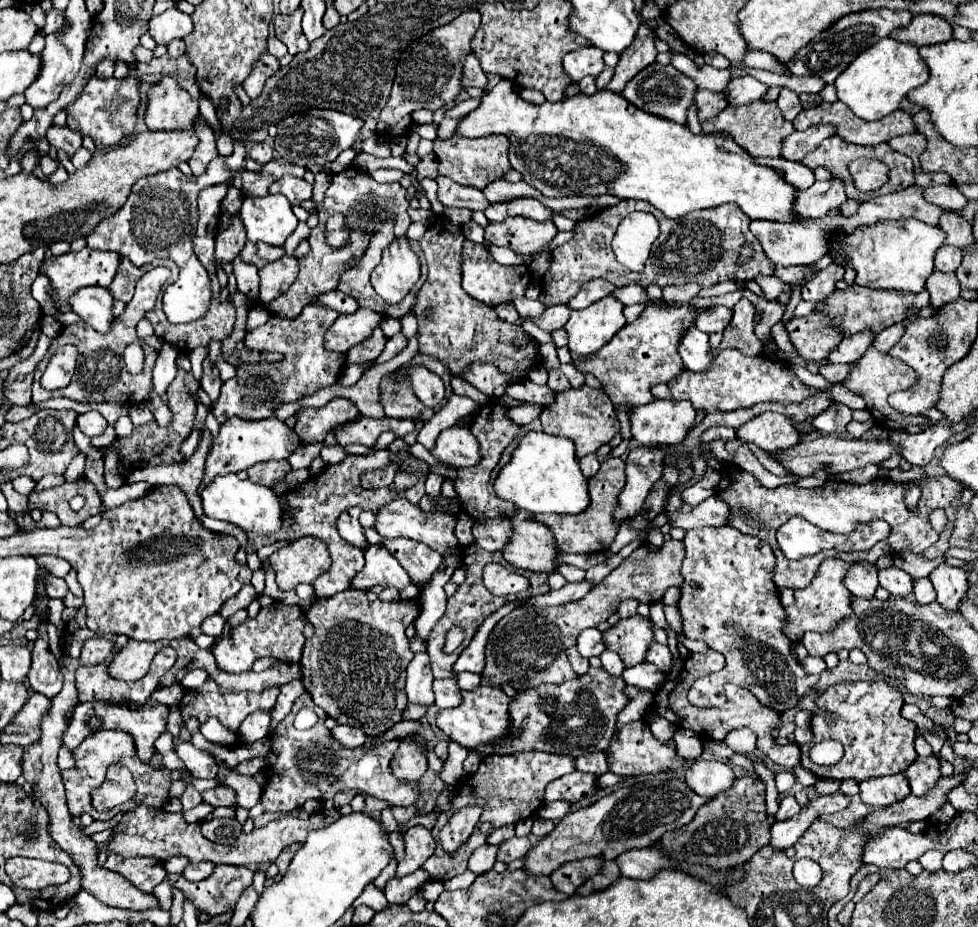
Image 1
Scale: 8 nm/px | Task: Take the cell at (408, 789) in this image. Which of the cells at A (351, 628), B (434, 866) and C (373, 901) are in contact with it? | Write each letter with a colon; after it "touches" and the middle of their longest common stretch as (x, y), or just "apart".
A: touches (322, 709)
B: apart
C: apart

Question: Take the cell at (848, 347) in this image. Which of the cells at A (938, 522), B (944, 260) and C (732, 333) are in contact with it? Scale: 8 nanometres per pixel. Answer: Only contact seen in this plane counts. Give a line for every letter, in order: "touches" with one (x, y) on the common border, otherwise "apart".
A: apart
B: apart
C: apart

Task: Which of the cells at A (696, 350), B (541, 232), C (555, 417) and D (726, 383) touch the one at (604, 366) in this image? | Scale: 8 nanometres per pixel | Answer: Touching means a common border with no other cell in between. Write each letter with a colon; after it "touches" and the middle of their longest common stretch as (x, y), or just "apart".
A: touches (678, 344)
B: apart
C: touches (609, 397)
D: touches (675, 375)

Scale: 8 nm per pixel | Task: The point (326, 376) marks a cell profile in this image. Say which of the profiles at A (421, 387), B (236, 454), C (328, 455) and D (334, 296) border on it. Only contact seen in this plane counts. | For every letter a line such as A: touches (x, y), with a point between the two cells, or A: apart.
A: apart
B: touches (247, 419)
C: apart
D: touches (329, 306)

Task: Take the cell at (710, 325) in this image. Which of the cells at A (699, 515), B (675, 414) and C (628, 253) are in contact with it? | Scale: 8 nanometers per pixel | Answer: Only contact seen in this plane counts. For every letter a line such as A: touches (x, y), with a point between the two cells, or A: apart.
A: apart
B: apart
C: apart

